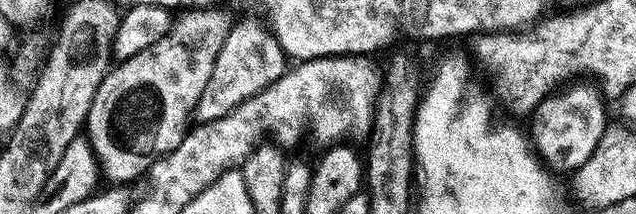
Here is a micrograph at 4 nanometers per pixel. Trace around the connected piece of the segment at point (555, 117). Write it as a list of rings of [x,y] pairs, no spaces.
[[[575,86],[572,90],[567,89],[569,88],[560,89],[558,92],[548,95],[529,118],[531,121],[529,141],[539,162],[551,172],[554,170],[574,172],[577,168],[581,168],[581,164],[585,164],[585,160],[589,160],[589,156],[593,156],[593,148],[597,148],[597,140],[601,140],[603,129],[609,125],[607,110],[603,107],[605,98],[598,89],[594,90],[591,86]]]

